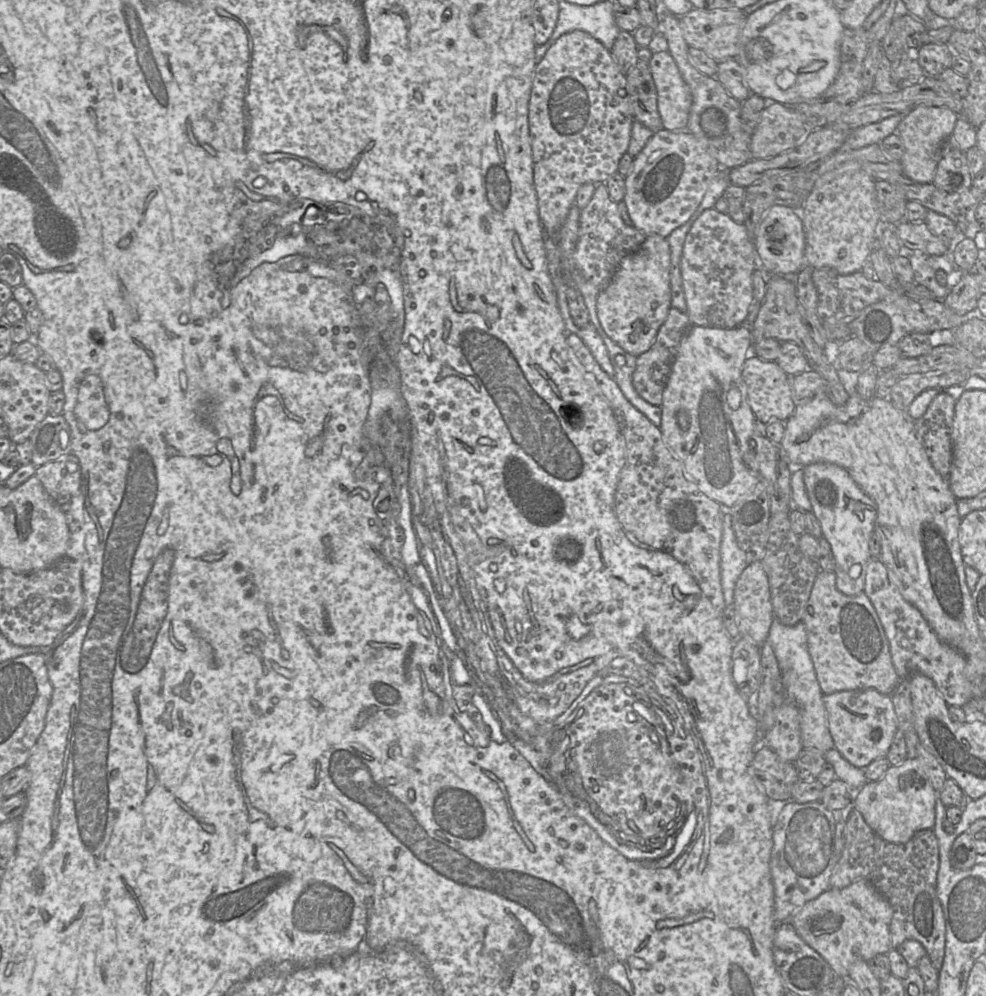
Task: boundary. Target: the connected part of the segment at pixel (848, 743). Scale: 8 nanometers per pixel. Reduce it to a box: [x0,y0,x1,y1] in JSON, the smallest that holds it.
[823,689,898,769]

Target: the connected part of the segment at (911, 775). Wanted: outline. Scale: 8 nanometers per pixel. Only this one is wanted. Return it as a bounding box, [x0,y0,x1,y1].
[854,758,936,843]

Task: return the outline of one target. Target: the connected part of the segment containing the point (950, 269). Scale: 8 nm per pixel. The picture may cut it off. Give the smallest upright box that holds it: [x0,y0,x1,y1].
[908,250,965,300]

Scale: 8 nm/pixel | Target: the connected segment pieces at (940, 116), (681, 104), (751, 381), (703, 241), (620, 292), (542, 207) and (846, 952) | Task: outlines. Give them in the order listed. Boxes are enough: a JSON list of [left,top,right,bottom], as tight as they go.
[[897,106,959,184],[649,51,692,130],[742,354,794,425],[680,208,755,329],[597,236,671,357],[528,30,634,238],[789,879,893,979]]

